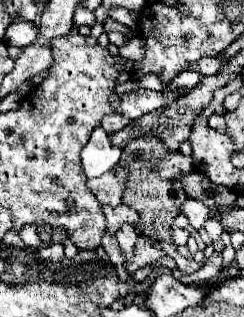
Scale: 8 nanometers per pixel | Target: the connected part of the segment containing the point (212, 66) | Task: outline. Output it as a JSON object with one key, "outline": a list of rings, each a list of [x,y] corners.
{"outline":[[[203,57],[195,63],[191,63],[189,71],[201,73],[201,75],[213,75],[213,73],[219,73],[223,67],[225,67],[225,63],[219,63],[219,57]]]}

